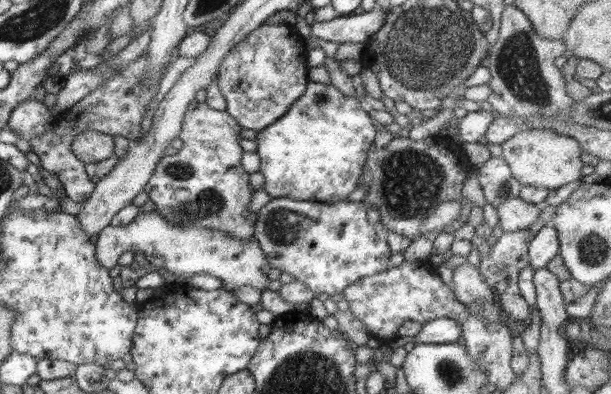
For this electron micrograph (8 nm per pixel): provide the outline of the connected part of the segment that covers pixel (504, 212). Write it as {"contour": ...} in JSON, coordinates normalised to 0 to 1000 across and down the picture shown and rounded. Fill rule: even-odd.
{"contour":[[[849,500],[831,503],[812,528],[817,574],[822,576],[825,589],[861,581],[881,558],[884,533],[887,533],[885,520],[864,515]]]}

